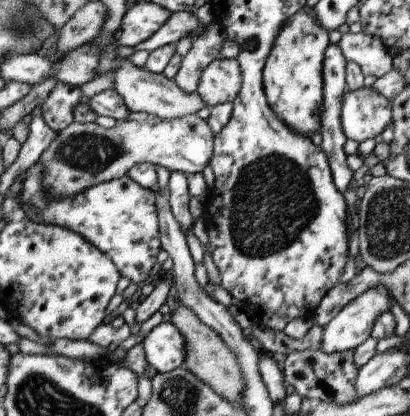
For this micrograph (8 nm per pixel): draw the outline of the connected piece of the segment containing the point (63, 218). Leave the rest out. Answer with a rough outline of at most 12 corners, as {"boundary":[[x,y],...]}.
{"boundary":[[42,165],[23,201],[80,233],[120,276],[147,280],[161,249],[153,192],[124,175],[55,201]]}

